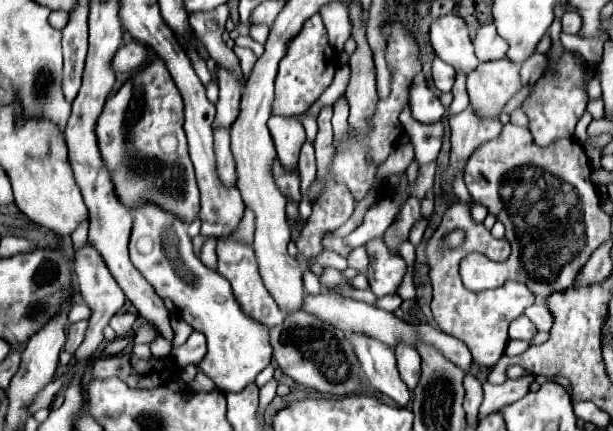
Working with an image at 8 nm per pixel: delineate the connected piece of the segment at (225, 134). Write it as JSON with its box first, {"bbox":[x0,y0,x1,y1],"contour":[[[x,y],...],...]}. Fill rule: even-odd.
{"bbox":[215,130,235,186],"contour":[[[215,130],[215,158],[217,158],[217,174],[223,186],[233,186],[235,176],[235,164],[233,154],[229,150],[229,130]]]}

